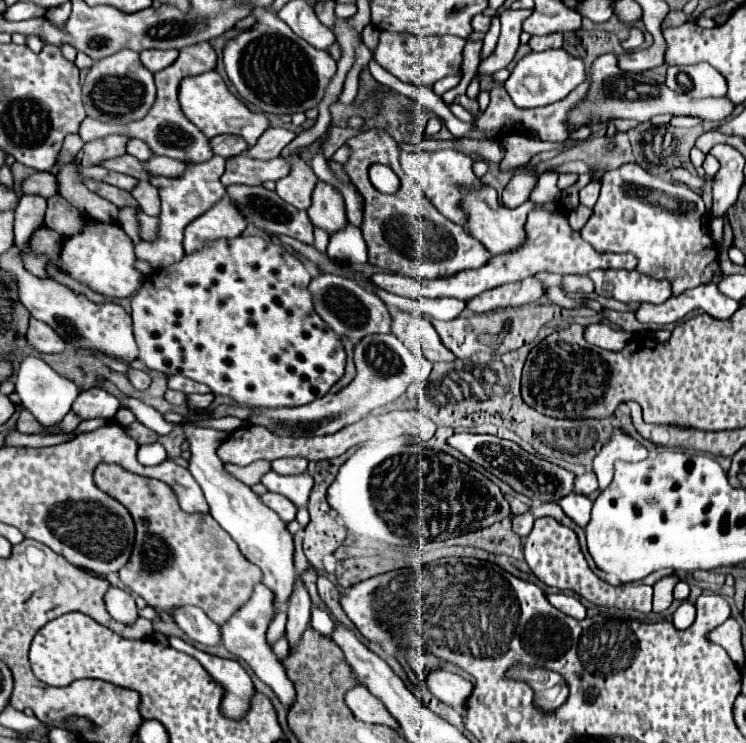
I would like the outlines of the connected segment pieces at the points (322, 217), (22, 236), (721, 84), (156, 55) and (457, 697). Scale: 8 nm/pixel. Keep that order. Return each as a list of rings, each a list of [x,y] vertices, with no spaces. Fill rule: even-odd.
[[[318,180],[312,192],[312,206],[308,208],[308,216],[314,226],[326,228],[328,234],[344,228],[348,220],[346,220],[344,198],[340,190],[328,182]]]
[[[22,196],[14,210],[14,244],[18,250],[28,242],[30,234],[44,224],[46,200],[42,196]]]
[[[708,64],[670,66],[666,76],[670,90],[682,92],[690,98],[720,98],[726,96],[724,76]]]
[[[142,50],[140,62],[150,70],[158,72],[166,66],[170,66],[178,58],[178,50]]]
[[[434,670],[426,678],[426,684],[438,700],[452,706],[454,710],[466,712],[468,698],[472,696],[472,690],[474,690],[472,682],[468,682],[466,678],[462,678],[458,674],[446,672],[446,670]]]

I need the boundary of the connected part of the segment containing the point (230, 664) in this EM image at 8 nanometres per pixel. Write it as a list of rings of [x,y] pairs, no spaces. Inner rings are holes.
[[[170,638],[170,646],[194,656],[204,670],[216,680],[220,682],[220,686],[224,688],[224,698],[220,702],[220,712],[230,718],[230,720],[242,720],[252,706],[252,696],[256,694],[256,688],[248,676],[248,672],[236,662],[236,660],[226,660],[220,656],[212,656],[208,652],[202,652],[198,648],[194,648],[192,644],[180,640],[180,638]]]

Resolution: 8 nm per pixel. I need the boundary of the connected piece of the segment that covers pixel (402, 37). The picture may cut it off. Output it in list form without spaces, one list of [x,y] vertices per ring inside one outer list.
[[[382,30],[376,52],[374,52],[374,59],[382,68],[386,68],[390,74],[400,78],[402,82],[432,86],[436,80],[440,80],[444,76],[454,76],[454,74],[462,72],[464,42],[466,40],[460,38],[460,36],[420,38],[420,36],[412,36],[412,34]]]

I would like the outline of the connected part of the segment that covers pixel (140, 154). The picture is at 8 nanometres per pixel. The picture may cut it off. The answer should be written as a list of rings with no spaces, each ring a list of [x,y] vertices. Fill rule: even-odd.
[[[128,140],[128,144],[126,144],[126,152],[128,154],[132,154],[132,156],[136,156],[136,158],[150,158],[152,156],[152,150],[142,142],[142,140]]]

